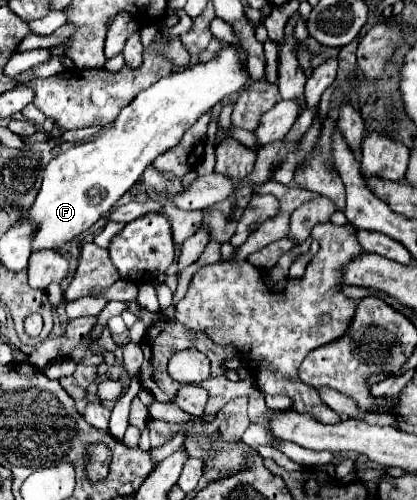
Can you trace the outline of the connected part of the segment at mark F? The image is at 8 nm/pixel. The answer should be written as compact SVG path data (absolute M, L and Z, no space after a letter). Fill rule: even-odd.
M225 45L215 53L213 61L199 63L189 71L171 73L141 91L119 113L115 123L107 125L93 141L79 143L51 159L33 205L19 217L19 221L29 221L35 227L31 253L41 249L61 251L69 241L93 227L141 179L145 167L159 153L175 147L195 119L207 113L217 101L237 93L247 79L249 75L239 63L239 49Z

